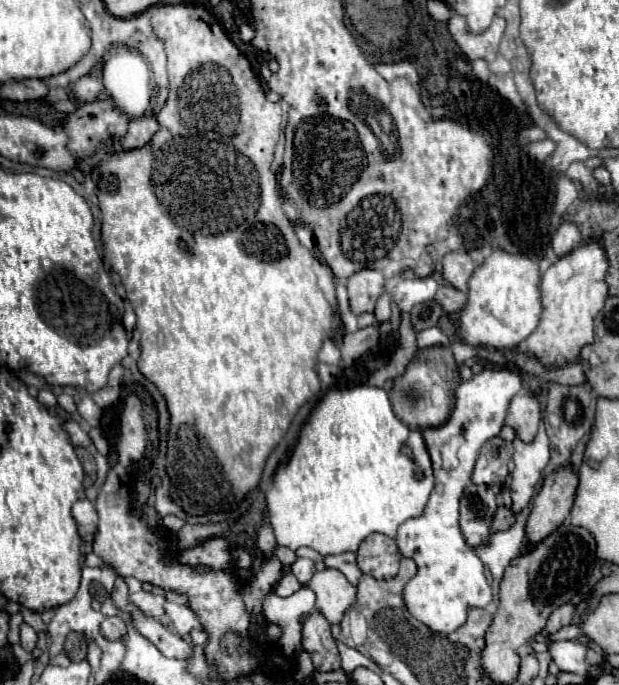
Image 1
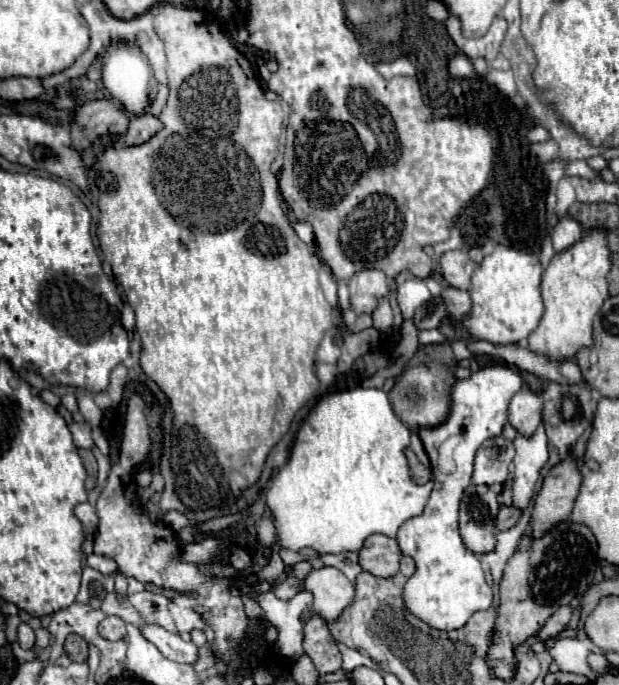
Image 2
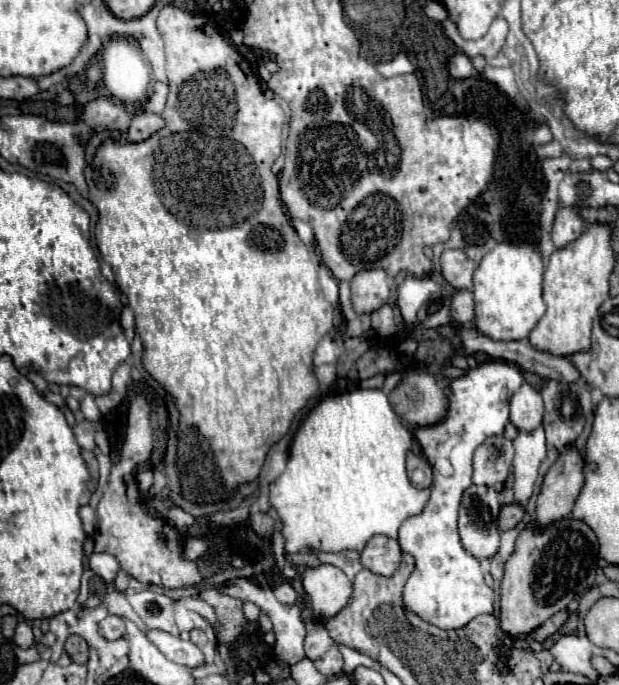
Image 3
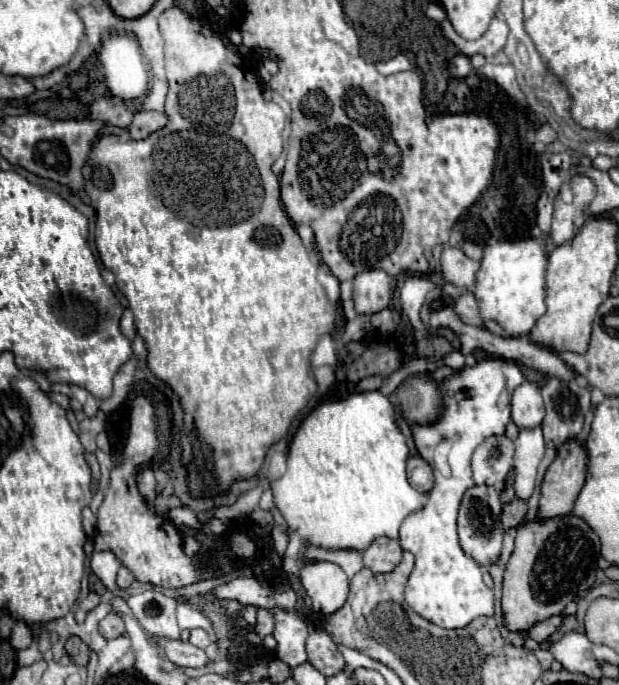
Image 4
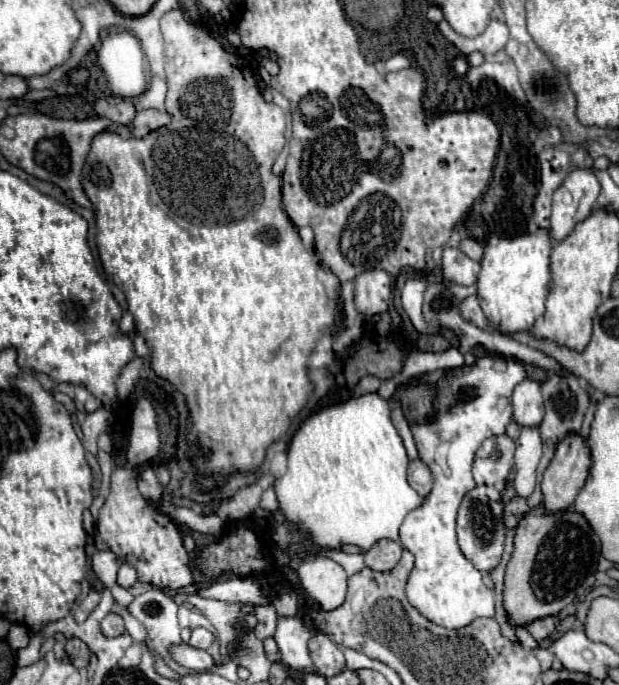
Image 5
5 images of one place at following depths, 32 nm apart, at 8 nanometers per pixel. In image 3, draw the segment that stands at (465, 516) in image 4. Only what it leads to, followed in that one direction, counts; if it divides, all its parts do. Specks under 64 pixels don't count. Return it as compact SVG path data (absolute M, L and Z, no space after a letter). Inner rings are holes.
M470 486L464 490L460 502L458 530L466 552L484 560L494 556L500 544L498 530L500 502L490 486Z

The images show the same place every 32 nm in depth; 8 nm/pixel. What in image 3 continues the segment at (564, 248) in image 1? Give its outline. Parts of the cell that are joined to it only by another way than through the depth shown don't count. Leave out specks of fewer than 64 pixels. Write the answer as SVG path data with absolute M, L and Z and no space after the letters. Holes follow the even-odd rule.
M572 206L562 208L556 212L556 220L552 226L552 240L554 246L560 250L564 246L568 246L570 242L574 242L582 230L584 230L584 220L578 216L578 212L574 212Z

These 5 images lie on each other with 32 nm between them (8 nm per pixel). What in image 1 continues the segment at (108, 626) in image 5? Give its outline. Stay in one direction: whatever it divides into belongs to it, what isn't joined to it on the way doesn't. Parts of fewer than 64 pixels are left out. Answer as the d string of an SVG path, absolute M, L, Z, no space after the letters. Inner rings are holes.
M112 616L112 618L106 618L104 622L102 622L102 626L100 626L100 630L102 630L102 636L106 638L106 640L122 640L124 636L126 636L126 630L128 626L126 626L126 622L120 618L120 616Z

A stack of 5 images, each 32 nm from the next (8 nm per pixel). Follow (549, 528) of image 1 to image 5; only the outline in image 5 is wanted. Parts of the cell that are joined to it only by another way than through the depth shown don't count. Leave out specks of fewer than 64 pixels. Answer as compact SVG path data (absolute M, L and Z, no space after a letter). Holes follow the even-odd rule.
M572 434L572 436L566 436L558 448L556 448L556 454L550 462L550 466L546 468L544 472L544 480L542 480L542 506L544 506L544 512L546 514L556 514L556 512L564 512L568 510L578 492L582 490L586 478L588 478L588 468L590 468L592 460L590 460L590 448L586 444L586 440L578 434Z

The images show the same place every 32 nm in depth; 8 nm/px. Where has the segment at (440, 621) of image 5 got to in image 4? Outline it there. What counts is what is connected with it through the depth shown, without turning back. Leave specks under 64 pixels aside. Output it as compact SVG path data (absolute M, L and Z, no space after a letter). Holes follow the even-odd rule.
M488 358L474 368L462 368L456 376L442 382L444 410L440 420L436 424L412 428L418 454L434 470L434 488L430 490L428 504L420 512L408 516L400 526L400 546L416 558L404 590L404 600L416 614L440 628L464 628L478 616L494 614L494 592L484 584L480 564L466 556L458 544L456 516L464 492L474 486L470 468L472 452L486 438L504 434L510 422L510 394L522 382L524 374L512 360ZM448 438L454 438L454 450L448 452L450 470L446 476L444 468L438 464L440 460L436 460L436 448Z

